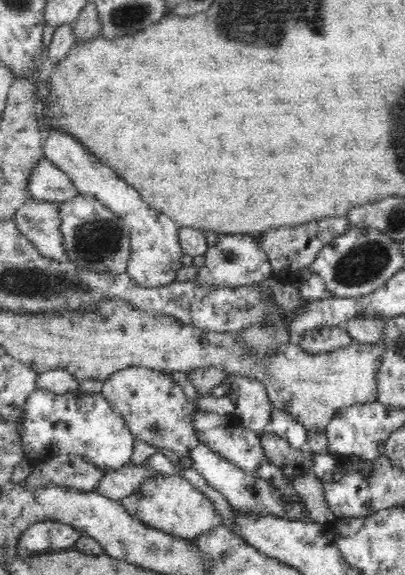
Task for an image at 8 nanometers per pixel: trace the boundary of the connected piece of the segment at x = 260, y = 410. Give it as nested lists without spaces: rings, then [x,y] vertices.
[[[231,375],[231,383],[217,386],[213,395],[225,395],[228,392],[237,394],[236,410],[234,414],[238,416],[247,429],[261,433],[265,427],[273,421],[273,410],[275,409],[270,400],[267,388],[255,380],[245,377]]]

